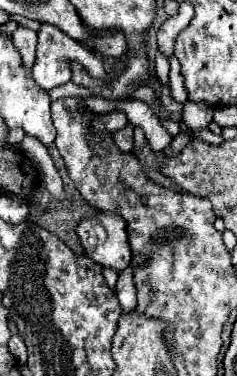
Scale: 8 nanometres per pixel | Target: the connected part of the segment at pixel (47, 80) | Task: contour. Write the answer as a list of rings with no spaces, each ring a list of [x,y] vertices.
[[[42,24],[40,32],[38,32],[38,48],[36,48],[36,62],[32,66],[32,76],[36,80],[36,84],[44,90],[52,90],[56,86],[64,86],[66,82],[72,80],[72,62],[78,62],[92,78],[104,78],[106,76],[106,68],[104,68],[104,60],[100,56],[96,56],[94,52],[90,52],[86,46],[82,46],[80,42],[68,38],[68,34],[64,34],[62,30],[56,30],[56,26],[50,24]]]

